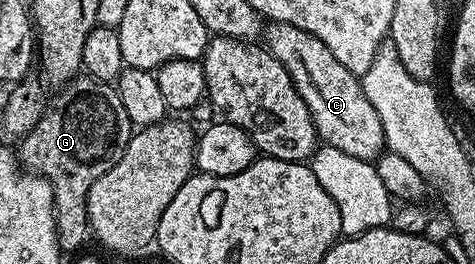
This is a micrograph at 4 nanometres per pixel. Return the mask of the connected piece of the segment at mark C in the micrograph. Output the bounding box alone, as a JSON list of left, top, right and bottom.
[262,22,385,160]

